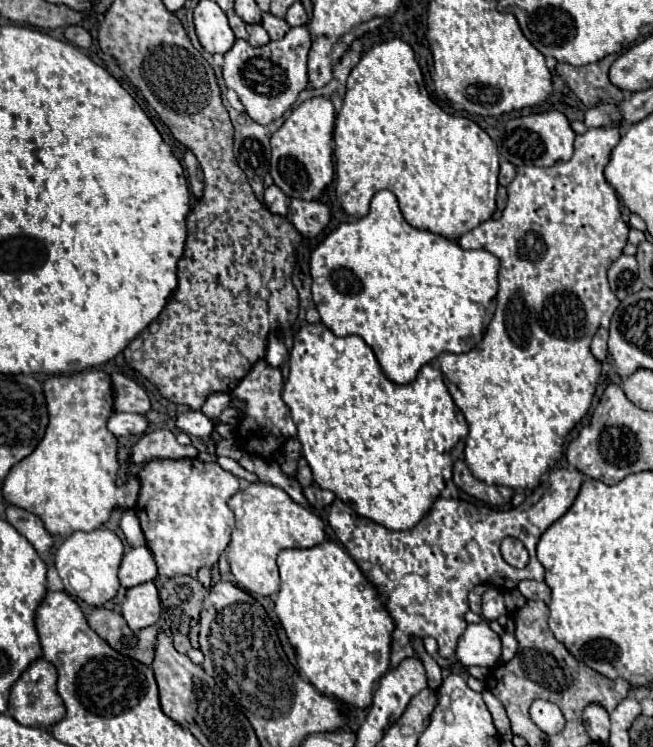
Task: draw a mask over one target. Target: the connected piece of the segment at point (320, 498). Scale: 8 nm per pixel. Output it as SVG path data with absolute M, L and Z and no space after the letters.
M308 487L308 489L304 489L304 493L306 493L308 501L312 503L312 507L328 507L336 499L334 493L322 491L322 489L316 489L316 487Z

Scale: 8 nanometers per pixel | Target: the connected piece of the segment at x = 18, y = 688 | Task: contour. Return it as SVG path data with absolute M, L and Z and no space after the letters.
M38 659L20 675L20 679L14 683L14 687L10 691L8 713L20 725L42 727L42 729L50 729L54 723L58 723L66 715L64 703L62 703L60 695L56 693L56 669L54 669L54 665L50 665L46 659Z

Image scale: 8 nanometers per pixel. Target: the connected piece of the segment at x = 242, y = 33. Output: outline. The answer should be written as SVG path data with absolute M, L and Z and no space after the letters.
M228 11L228 21L230 21L230 27L236 35L236 39L248 39L248 31L246 31L246 23L234 13L234 11Z

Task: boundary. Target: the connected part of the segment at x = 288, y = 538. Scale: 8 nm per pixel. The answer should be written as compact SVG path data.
M252 483L230 499L230 509L236 517L230 545L226 549L228 563L236 583L250 593L274 595L280 589L276 557L282 549L314 547L326 539L324 523L310 509L294 503L280 487L268 483Z

